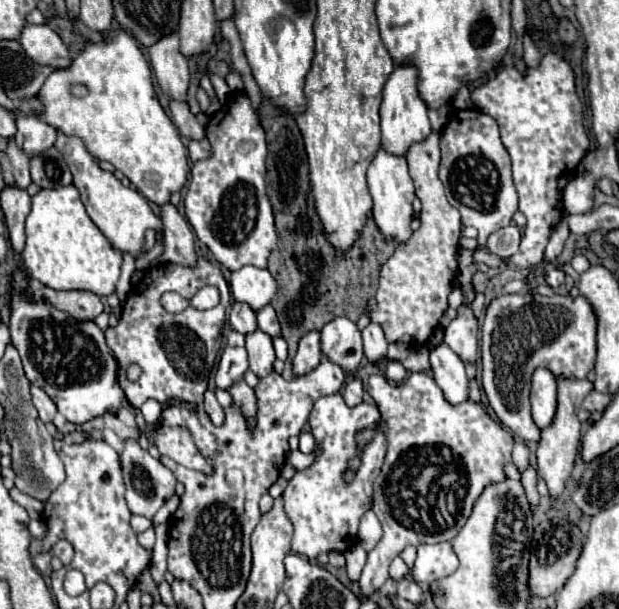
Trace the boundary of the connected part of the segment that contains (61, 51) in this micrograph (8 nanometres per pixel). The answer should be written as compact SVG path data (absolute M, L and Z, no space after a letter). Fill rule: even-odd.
M25 24L19 42L27 56L37 64L49 64L57 68L71 64L67 46L47 24Z

